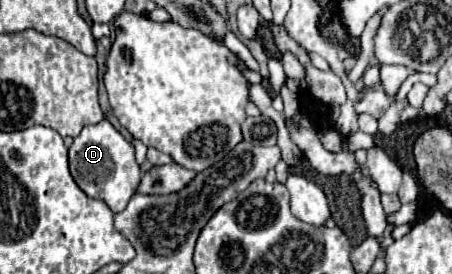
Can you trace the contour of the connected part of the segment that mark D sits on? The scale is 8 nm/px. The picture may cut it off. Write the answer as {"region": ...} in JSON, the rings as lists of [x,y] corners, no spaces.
{"region":[[[107,121],[87,125],[69,147],[69,169],[79,185],[79,189],[93,199],[101,199],[109,205],[113,213],[119,213],[127,207],[131,195],[137,191],[141,181],[141,171],[135,161],[133,145]]]}

